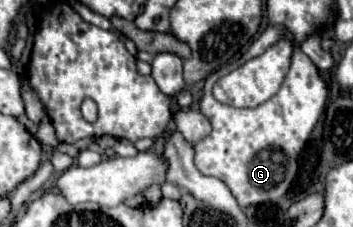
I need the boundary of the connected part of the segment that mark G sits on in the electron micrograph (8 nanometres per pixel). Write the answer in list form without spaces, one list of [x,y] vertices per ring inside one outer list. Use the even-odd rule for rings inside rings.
[[[298,48],[294,50],[292,66],[282,88],[274,98],[266,100],[258,108],[234,108],[218,102],[212,96],[212,86],[222,74],[224,68],[210,74],[204,82],[200,112],[210,118],[212,132],[194,146],[196,168],[204,176],[222,180],[242,208],[280,200],[290,190],[298,174],[299,156],[307,146],[320,114],[325,110],[328,86],[314,62]]]

